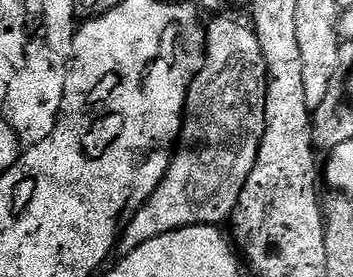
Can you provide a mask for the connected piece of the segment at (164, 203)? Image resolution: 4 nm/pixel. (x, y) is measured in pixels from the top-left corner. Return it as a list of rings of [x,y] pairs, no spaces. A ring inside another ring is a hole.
[[[213,16],[207,22],[204,66],[188,88],[184,123],[172,162],[154,195],[125,225],[118,242],[121,254],[182,227],[223,226],[235,211],[250,171],[254,171],[259,144],[264,141],[264,86],[268,84],[268,72],[255,31],[245,22],[243,25],[224,16]]]

